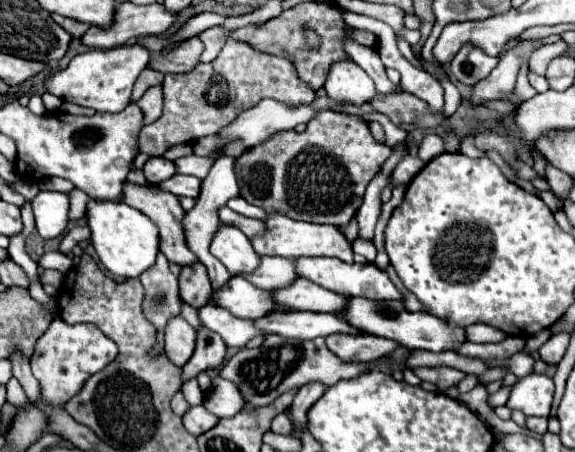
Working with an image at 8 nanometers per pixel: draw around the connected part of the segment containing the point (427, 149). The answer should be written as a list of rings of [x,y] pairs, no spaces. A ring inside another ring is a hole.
[[[426,134],[420,148],[418,148],[418,156],[424,162],[430,162],[432,158],[436,158],[440,152],[444,152],[444,142],[438,134]]]

